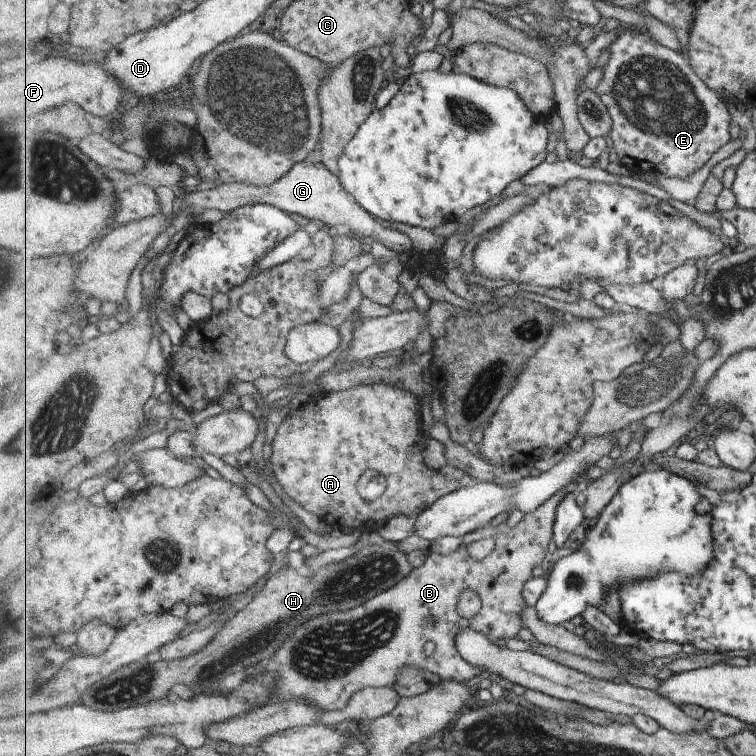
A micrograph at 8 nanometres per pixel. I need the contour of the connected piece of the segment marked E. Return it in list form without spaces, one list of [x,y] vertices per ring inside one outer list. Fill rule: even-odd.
[[[632,26],[632,30],[627,30],[620,34],[616,40],[614,40],[607,49],[610,50],[610,59],[603,68],[603,75],[600,80],[596,91],[599,96],[604,100],[604,103],[608,106],[610,115],[613,119],[613,128],[610,132],[610,138],[612,139],[612,146],[616,150],[616,154],[620,164],[625,166],[631,172],[645,173],[663,173],[668,177],[677,177],[680,179],[686,179],[688,176],[694,175],[695,172],[701,171],[703,166],[713,158],[713,154],[723,148],[727,142],[731,142],[731,114],[727,110],[727,104],[725,104],[712,88],[707,86],[706,82],[698,75],[698,72],[692,67],[689,57],[687,55],[678,54],[669,48],[663,46],[663,44],[657,43],[651,35],[647,32],[639,32]]]

